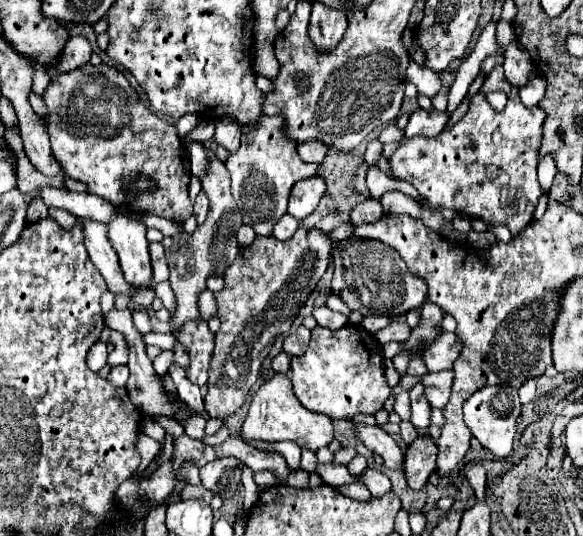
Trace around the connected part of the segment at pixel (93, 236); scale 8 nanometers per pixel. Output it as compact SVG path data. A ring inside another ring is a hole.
M80 219L82 229L84 229L84 245L86 251L92 259L92 263L98 267L98 271L102 273L102 277L106 279L108 289L118 295L128 295L132 297L138 289L134 289L132 285L126 283L120 263L118 263L118 255L112 249L110 241L108 241L108 227L106 223L100 221L88 221L88 219Z

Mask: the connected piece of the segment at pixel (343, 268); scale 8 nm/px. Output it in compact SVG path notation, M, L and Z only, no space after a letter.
M360 237L342 239L338 243L338 251L334 253L334 267L332 293L336 293L352 311L360 311L364 317L400 317L410 309L418 309L426 299L428 287L424 279L412 275L400 255L380 241Z

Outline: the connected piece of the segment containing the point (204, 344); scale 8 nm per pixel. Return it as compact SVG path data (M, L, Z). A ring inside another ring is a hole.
M190 321L178 333L178 341L190 351L190 367L186 371L188 379L196 385L206 385L208 365L214 351L214 333L208 329L206 321Z

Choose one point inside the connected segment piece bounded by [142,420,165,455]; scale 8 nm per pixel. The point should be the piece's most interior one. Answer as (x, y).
(151, 428)

